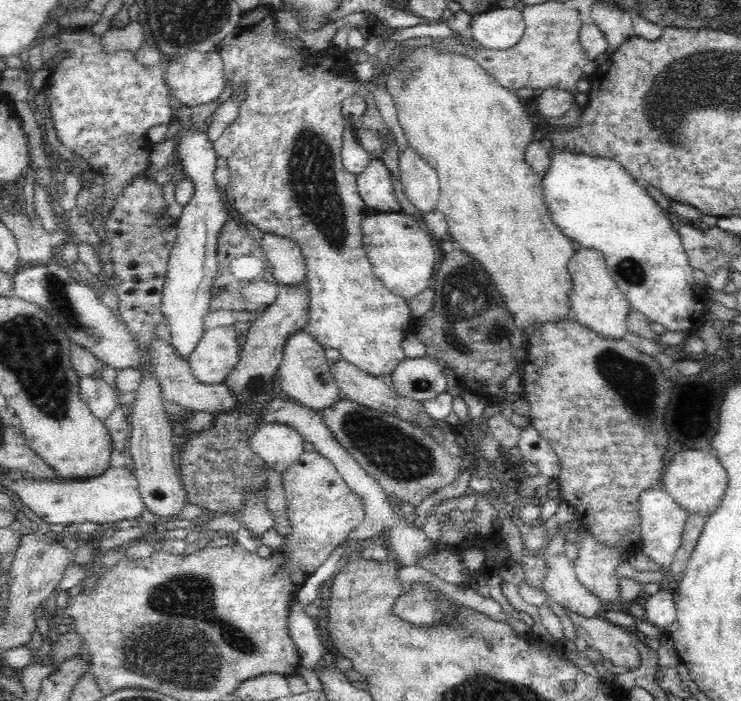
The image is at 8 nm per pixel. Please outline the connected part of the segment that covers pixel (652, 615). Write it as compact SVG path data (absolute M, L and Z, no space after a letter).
M662 588L654 596L649 596L644 606L644 620L658 629L665 630L675 624L677 618L676 596L665 588Z

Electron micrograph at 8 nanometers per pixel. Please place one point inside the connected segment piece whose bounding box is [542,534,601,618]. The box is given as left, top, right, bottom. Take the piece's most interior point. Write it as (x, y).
(561, 584)

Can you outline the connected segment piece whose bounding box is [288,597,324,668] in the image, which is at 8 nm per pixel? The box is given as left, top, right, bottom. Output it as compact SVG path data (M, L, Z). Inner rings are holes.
M297 597L294 598L289 610L288 631L297 648L300 666L316 668L324 650L316 624L313 618L306 615L305 607L300 604Z

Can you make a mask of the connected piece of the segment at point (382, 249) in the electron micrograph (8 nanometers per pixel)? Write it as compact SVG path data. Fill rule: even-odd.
M390 212L390 214L364 214L361 226L363 245L371 262L372 272L392 292L408 300L420 294L432 284L434 264L438 246L408 214Z

